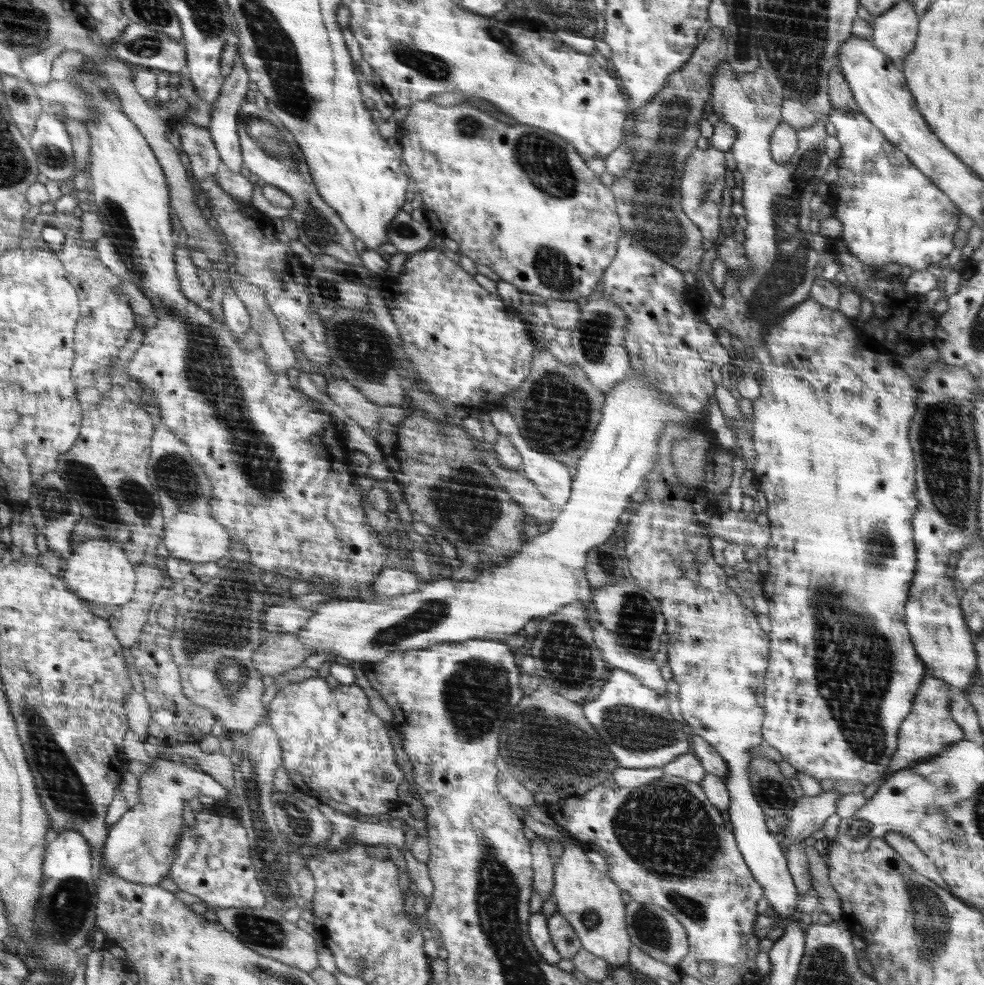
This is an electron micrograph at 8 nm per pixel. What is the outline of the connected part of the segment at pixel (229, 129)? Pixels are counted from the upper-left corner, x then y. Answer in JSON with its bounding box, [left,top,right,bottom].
[208,54,250,173]

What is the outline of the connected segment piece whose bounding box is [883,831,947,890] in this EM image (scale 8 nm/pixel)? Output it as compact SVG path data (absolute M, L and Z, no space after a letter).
M888 831L883 839L900 855L900 858L912 868L912 870L923 874L926 878L933 880L943 889L947 890L947 884L944 882L943 876L939 873L938 868L932 863L919 846L916 846L912 839L906 838L904 835L896 831Z

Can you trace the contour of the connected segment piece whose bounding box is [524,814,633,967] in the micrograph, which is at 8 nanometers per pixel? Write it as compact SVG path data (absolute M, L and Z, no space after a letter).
M529 814L524 817L524 822L528 822L528 827L536 835L558 841L564 847L560 861L554 870L552 894L556 899L557 911L571 923L575 933L579 935L582 948L606 959L610 965L628 966L630 946L633 942L627 930L627 924L624 924L624 910L627 908L622 902L619 886L614 884L609 876L604 876L602 872L598 872L594 868L594 864L586 858L584 848L580 844L576 845L565 841L559 831L548 824L535 820Z

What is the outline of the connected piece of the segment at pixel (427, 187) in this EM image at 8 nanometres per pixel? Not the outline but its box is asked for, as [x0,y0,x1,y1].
[399,99,625,302]

